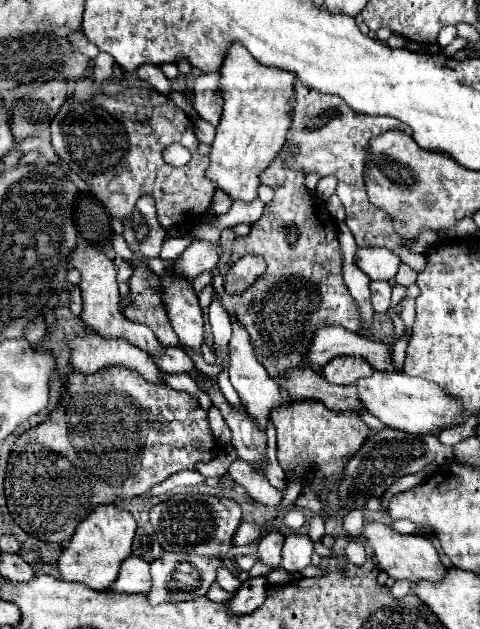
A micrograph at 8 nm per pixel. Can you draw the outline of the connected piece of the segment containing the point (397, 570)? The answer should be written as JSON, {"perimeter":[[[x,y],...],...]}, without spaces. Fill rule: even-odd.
{"perimeter":[[[381,522],[365,524],[363,536],[365,536],[365,542],[373,548],[375,558],[381,564],[381,570],[385,570],[395,580],[409,580],[413,584],[417,580],[437,582],[445,574],[445,566],[441,564],[437,550],[433,548],[433,544],[427,538],[411,536],[411,534],[397,534],[393,528],[389,528]]]}

